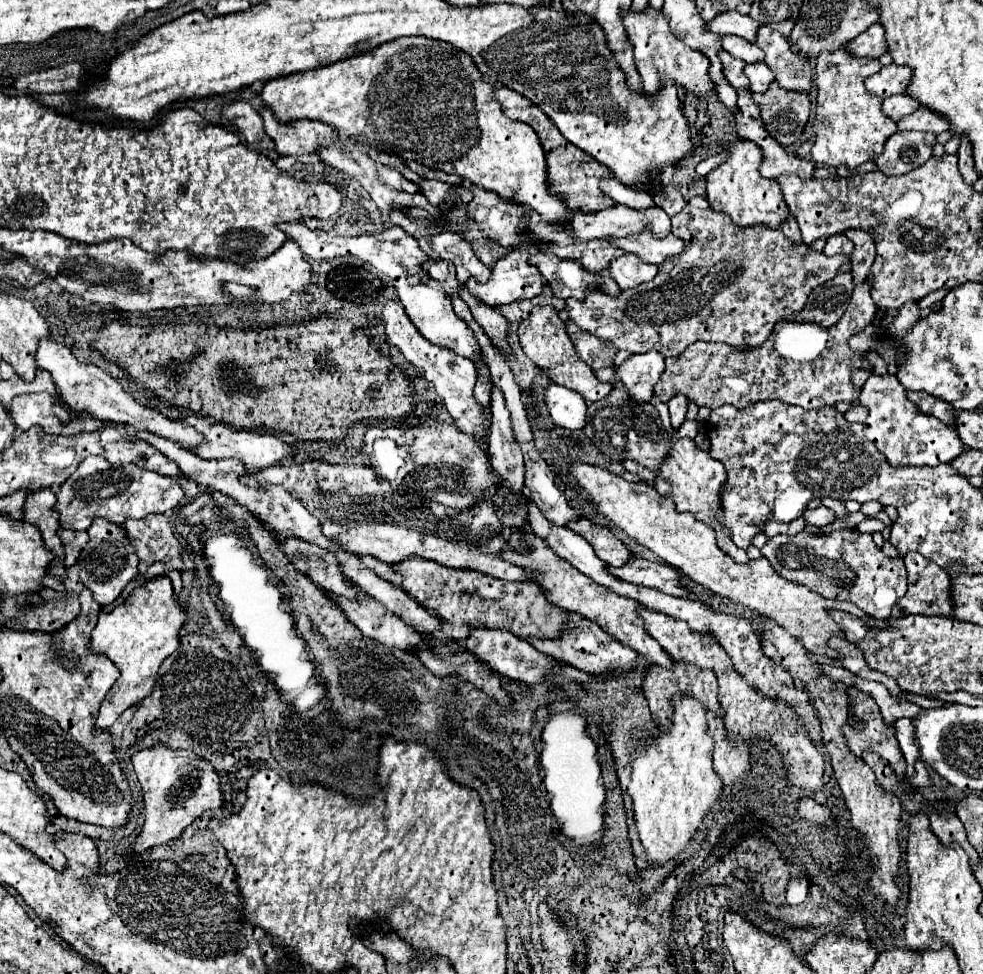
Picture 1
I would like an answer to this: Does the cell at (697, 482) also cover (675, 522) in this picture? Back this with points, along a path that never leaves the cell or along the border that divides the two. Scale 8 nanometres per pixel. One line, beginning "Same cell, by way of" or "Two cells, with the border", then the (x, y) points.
Two cells, with the border (653, 486), (659, 495), (672, 499), (677, 511), (691, 512), (697, 521), (702, 521), (705, 525), (711, 527), (715, 531), (717, 547), (723, 550)

